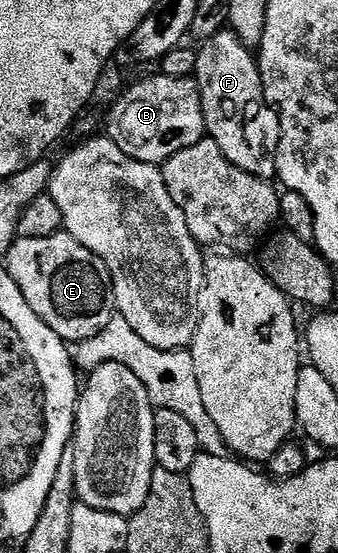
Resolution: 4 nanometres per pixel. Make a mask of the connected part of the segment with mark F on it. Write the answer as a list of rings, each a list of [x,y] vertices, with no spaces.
[[[229,28],[212,36],[207,42],[201,43],[196,51],[198,59],[193,79],[197,82],[198,91],[202,97],[208,137],[216,144],[220,144],[220,152],[224,152],[224,156],[228,156],[228,160],[232,160],[232,164],[236,164],[236,168],[244,168],[244,172],[257,178],[273,179],[278,173],[276,152],[280,144],[282,129],[277,112],[266,103],[255,51],[251,47],[245,46]]]

